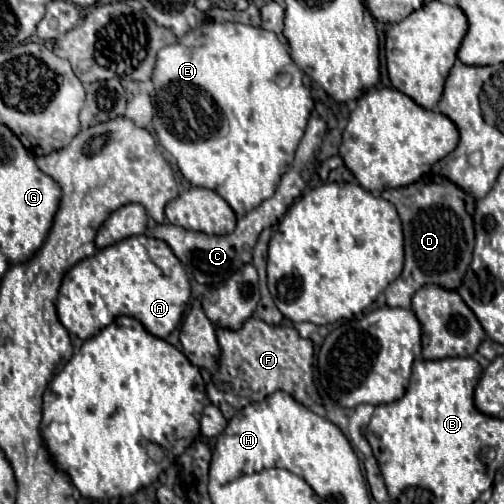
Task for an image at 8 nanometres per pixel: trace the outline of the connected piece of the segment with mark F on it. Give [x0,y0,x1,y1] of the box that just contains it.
[207,318,323,420]

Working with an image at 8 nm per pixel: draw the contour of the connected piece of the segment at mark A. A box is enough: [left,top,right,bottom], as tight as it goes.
[56,236,191,340]

